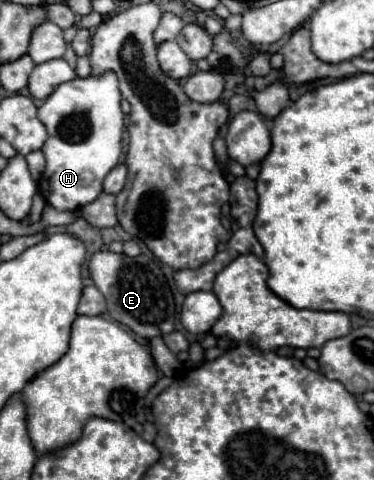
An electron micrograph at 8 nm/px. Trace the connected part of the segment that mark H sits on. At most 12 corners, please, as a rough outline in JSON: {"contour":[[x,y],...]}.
{"contour":[[114,71],[62,83],[48,131],[40,193],[92,203],[122,153]]}

